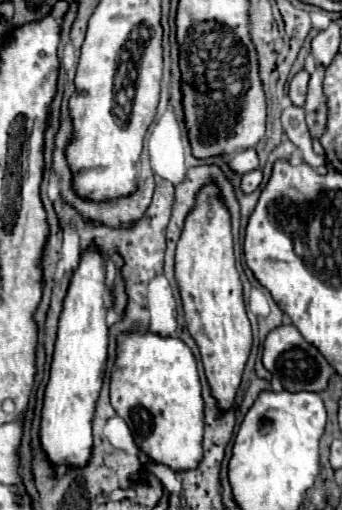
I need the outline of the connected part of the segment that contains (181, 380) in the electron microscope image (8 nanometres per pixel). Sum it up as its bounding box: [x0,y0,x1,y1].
[110,331,204,471]

